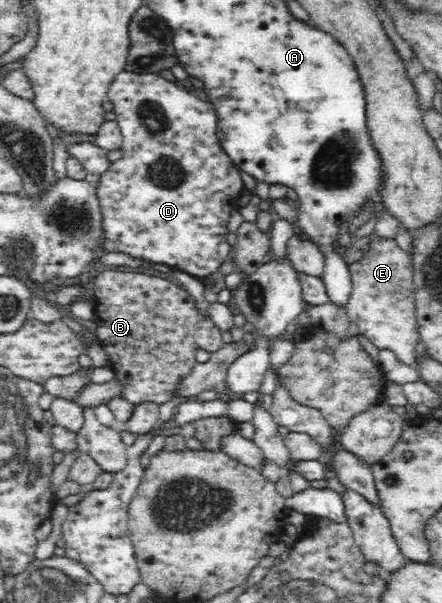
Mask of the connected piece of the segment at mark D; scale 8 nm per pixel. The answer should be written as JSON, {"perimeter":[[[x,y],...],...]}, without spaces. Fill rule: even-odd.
{"perimeter":[[[121,72],[111,84],[107,93],[108,107],[115,112],[118,128],[122,132],[122,150],[123,155],[116,161],[109,162],[109,168],[104,173],[99,174],[99,180],[95,190],[97,192],[97,201],[99,201],[100,210],[102,212],[102,222],[104,222],[103,230],[105,236],[112,246],[119,253],[128,254],[131,257],[142,259],[151,262],[161,262],[169,264],[173,269],[185,271],[195,277],[215,278],[216,270],[219,267],[227,254],[229,254],[229,245],[232,242],[227,242],[227,222],[229,216],[235,208],[235,200],[239,198],[241,190],[243,190],[243,181],[237,169],[233,166],[233,161],[230,160],[229,155],[225,154],[222,146],[219,144],[217,138],[217,113],[208,100],[203,102],[201,94],[196,90],[187,90],[179,88],[177,84],[165,80],[158,74],[135,74],[133,72]]]}

